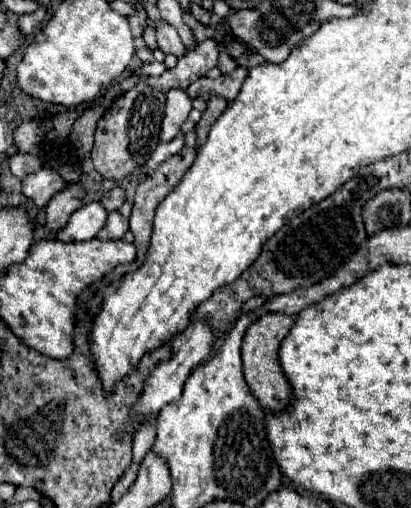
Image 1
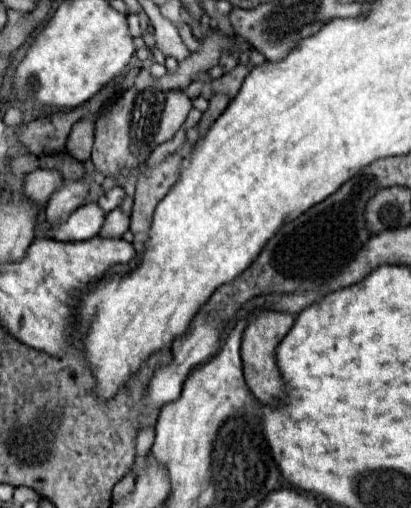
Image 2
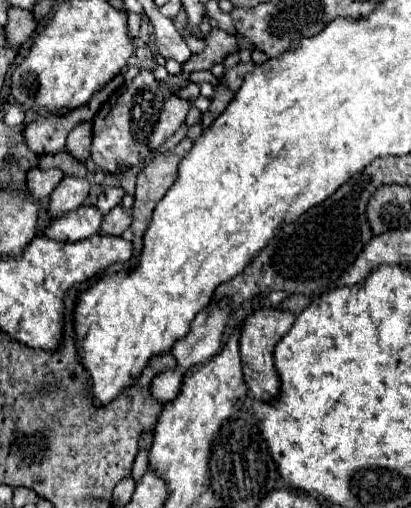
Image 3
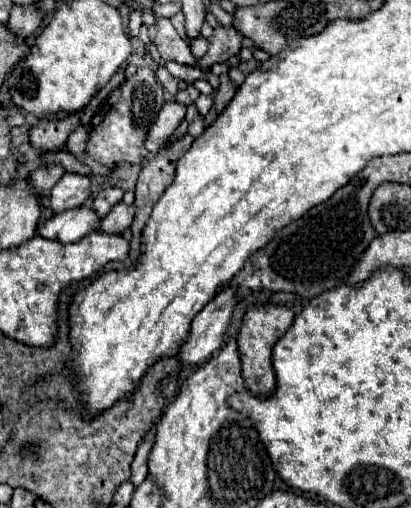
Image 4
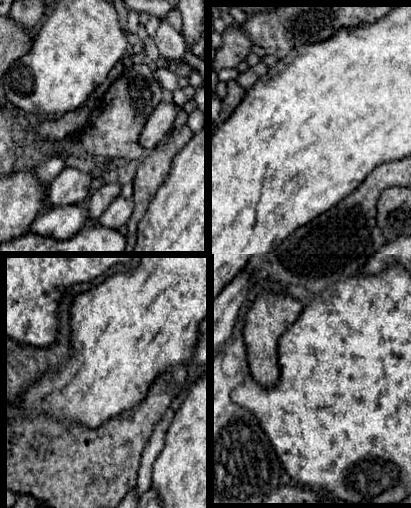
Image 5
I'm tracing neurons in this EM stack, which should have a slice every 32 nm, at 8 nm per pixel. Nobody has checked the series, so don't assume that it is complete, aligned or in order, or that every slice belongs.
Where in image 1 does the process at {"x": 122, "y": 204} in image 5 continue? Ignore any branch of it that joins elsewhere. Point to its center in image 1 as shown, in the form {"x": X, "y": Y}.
{"x": 117, "y": 226}

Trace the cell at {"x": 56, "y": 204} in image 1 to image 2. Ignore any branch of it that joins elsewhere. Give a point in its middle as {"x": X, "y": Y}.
{"x": 66, "y": 201}

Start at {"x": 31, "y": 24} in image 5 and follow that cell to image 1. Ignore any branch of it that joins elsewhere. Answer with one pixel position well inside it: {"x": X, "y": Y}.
{"x": 1, "y": 44}

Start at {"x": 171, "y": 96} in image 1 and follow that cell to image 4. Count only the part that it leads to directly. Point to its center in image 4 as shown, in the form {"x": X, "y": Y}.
{"x": 173, "y": 114}

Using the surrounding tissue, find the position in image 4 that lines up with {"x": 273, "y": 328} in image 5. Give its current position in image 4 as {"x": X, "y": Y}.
{"x": 265, "y": 334}

